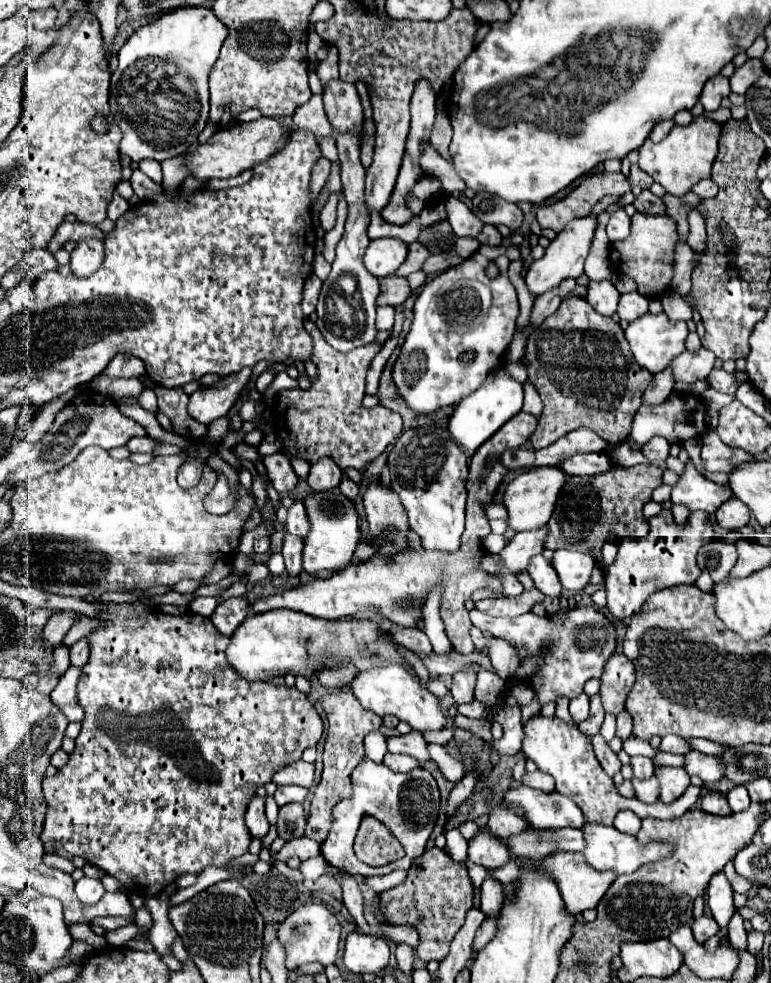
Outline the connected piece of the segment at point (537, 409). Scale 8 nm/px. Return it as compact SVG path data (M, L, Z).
M530 382L524 384L524 401L522 410L524 412L530 412L530 414L539 417L542 414L543 403L536 392L536 388L532 388Z

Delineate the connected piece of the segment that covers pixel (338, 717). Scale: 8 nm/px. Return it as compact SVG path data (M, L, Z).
M338 690L338 694L326 694L322 698L322 706L324 706L330 728L324 744L324 772L322 772L320 784L316 786L310 812L308 812L308 824L306 824L306 836L316 842L324 842L326 839L332 824L331 812L334 804L352 794L350 774L358 766L358 762L364 758L364 744L362 744L364 736L370 730L378 730L382 726L382 718L362 708L362 704L354 698L350 690Z

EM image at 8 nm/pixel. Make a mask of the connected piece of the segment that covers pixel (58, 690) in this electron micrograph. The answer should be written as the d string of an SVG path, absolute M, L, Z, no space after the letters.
M68 668L66 674L60 678L58 686L50 694L50 700L58 708L62 708L62 714L66 714L70 722L82 722L84 718L84 710L80 708L78 698L76 698L76 684L78 684L80 674L82 674L80 668Z

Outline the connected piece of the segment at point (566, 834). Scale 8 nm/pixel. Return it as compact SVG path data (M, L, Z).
M560 828L556 832L522 832L502 840L512 856L524 856L532 860L546 858L554 852L580 852L586 848L584 834L578 828Z

